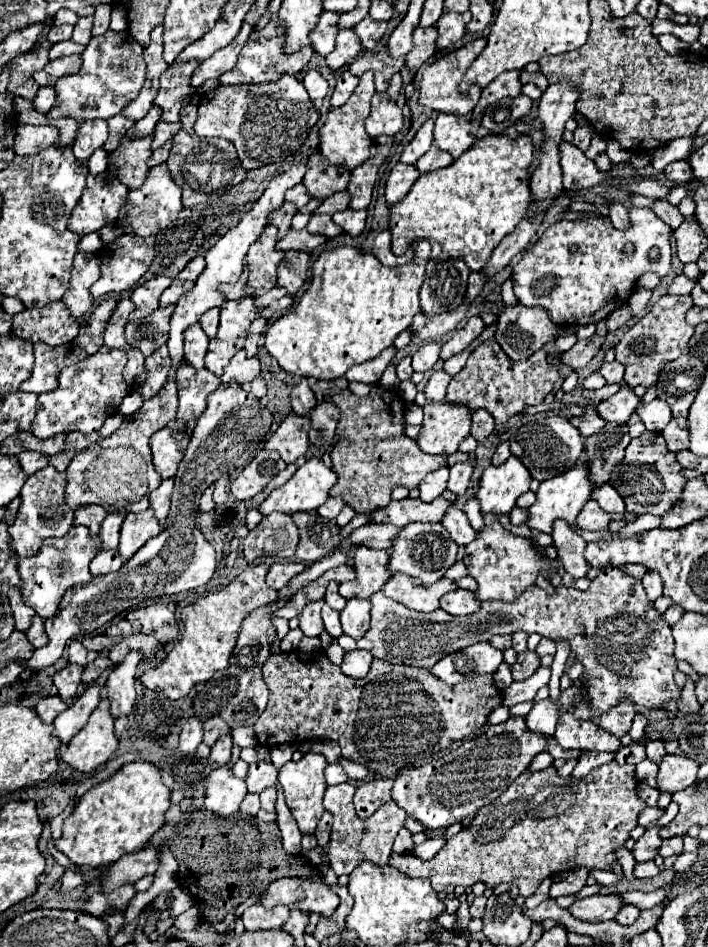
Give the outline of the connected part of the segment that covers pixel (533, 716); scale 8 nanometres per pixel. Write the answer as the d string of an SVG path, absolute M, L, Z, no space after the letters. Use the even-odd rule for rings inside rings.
M575 681L567 691L563 691L561 693L561 705L555 705L549 699L535 703L535 707L531 709L531 713L525 717L527 729L533 731L533 733L547 735L547 737L553 735L561 711L565 711L565 709L571 707L571 699L573 699L573 695L575 695L577 689L579 689L579 681Z

